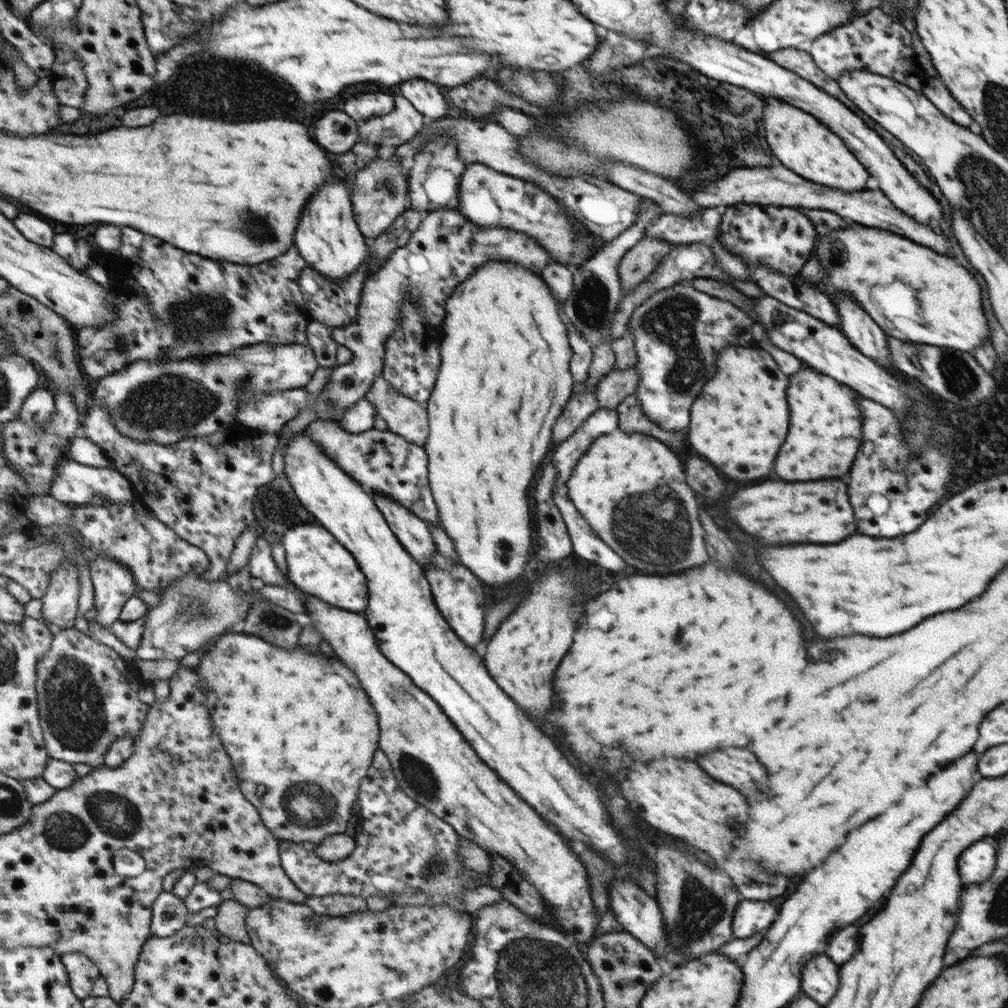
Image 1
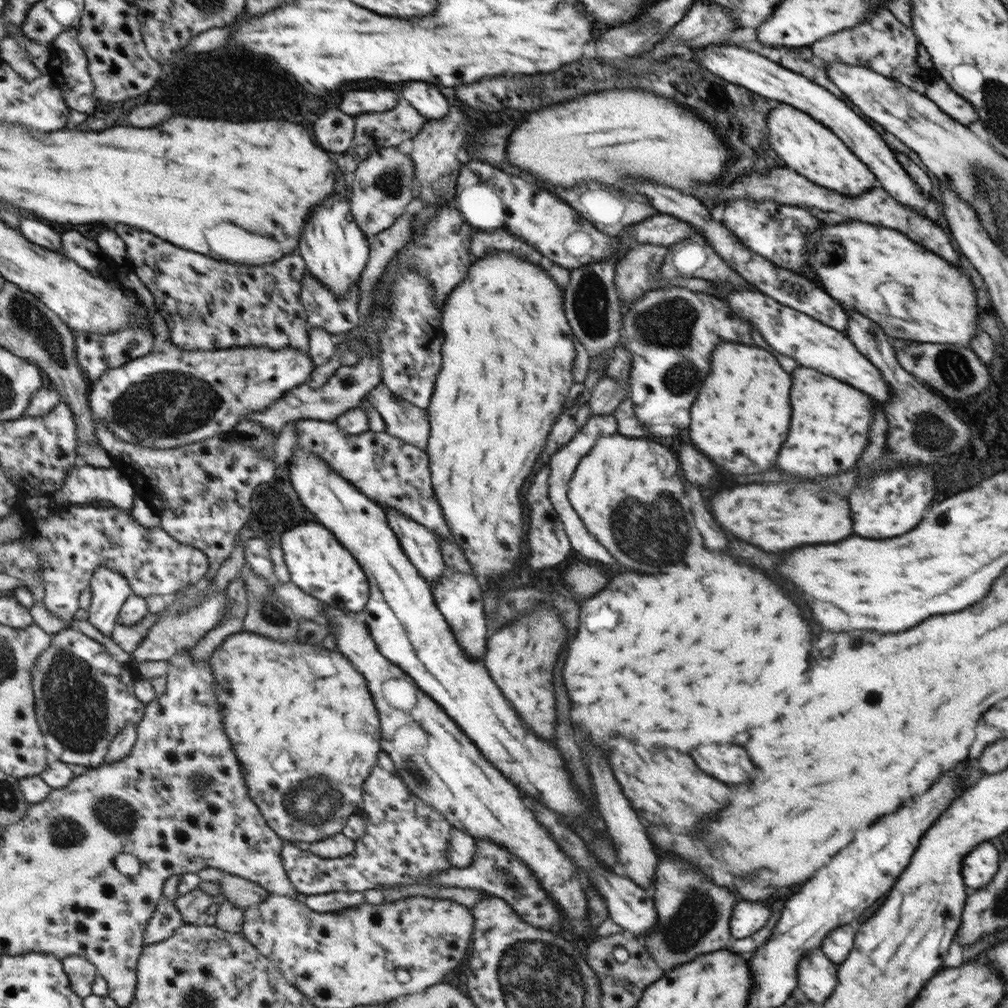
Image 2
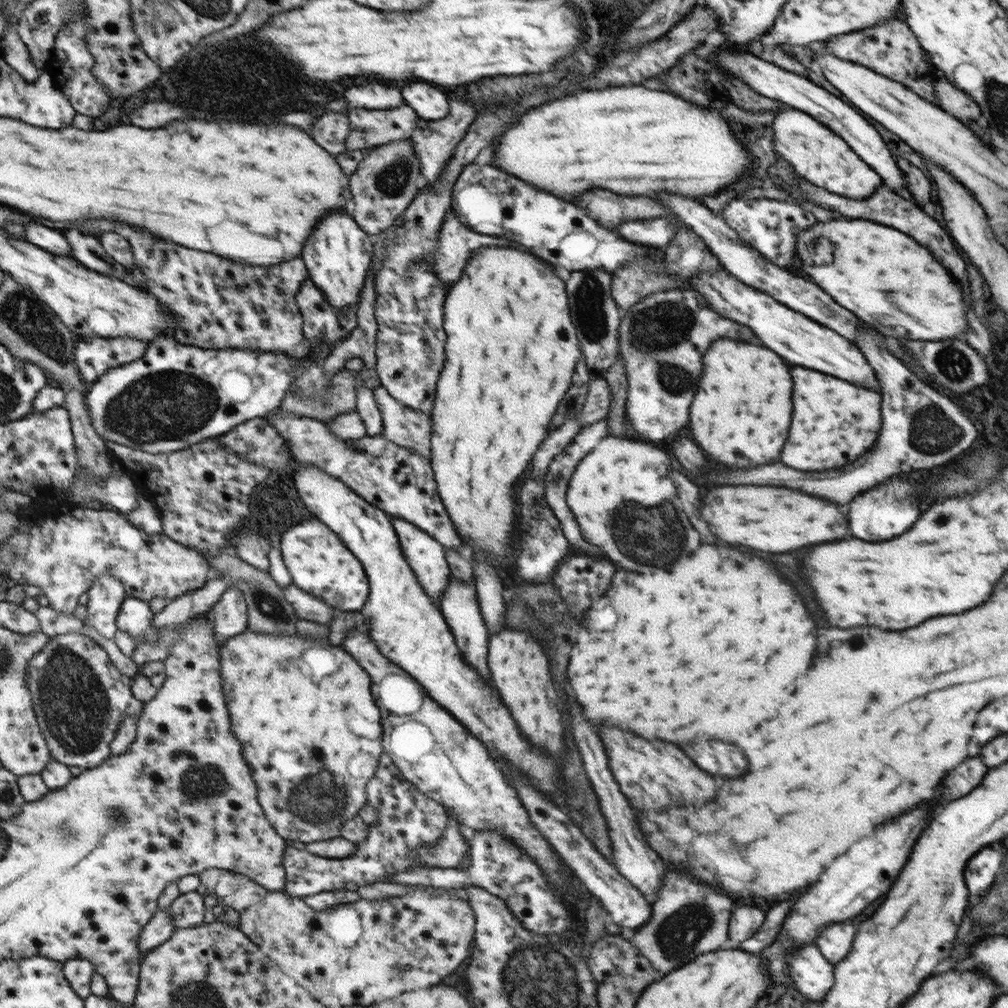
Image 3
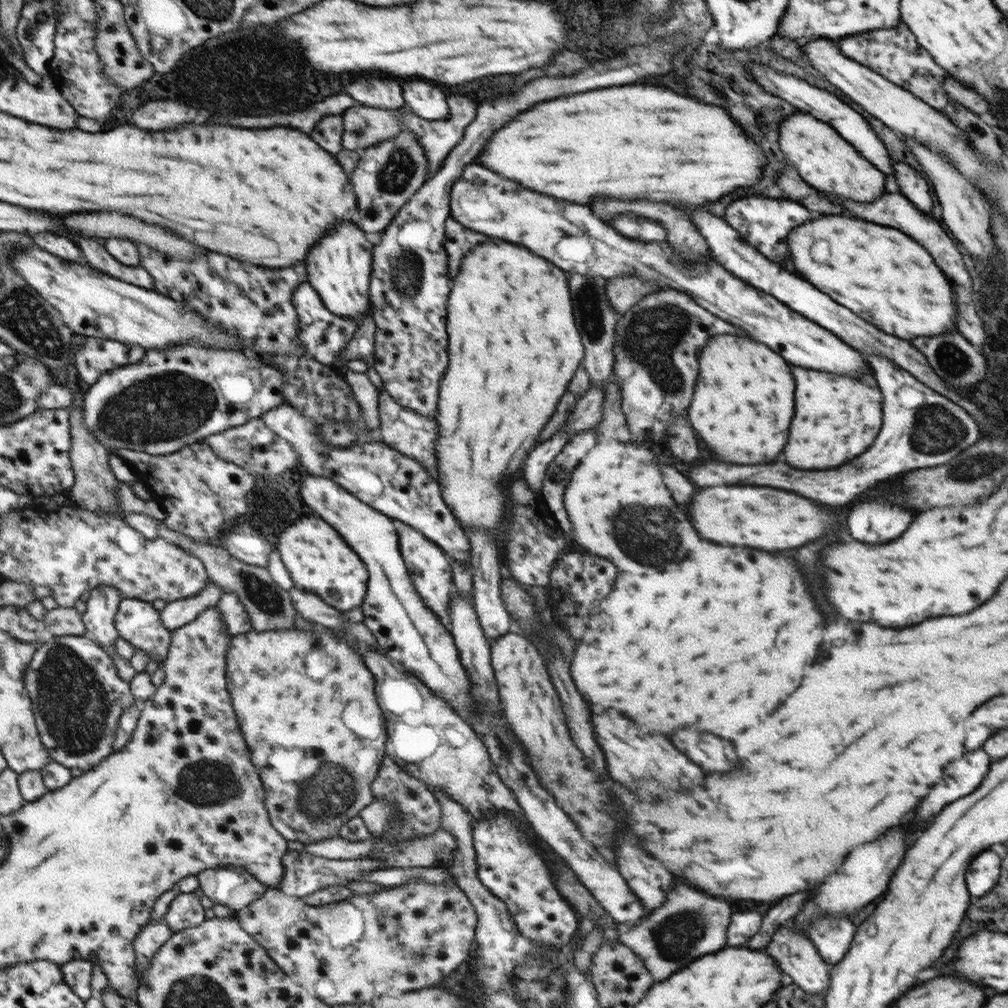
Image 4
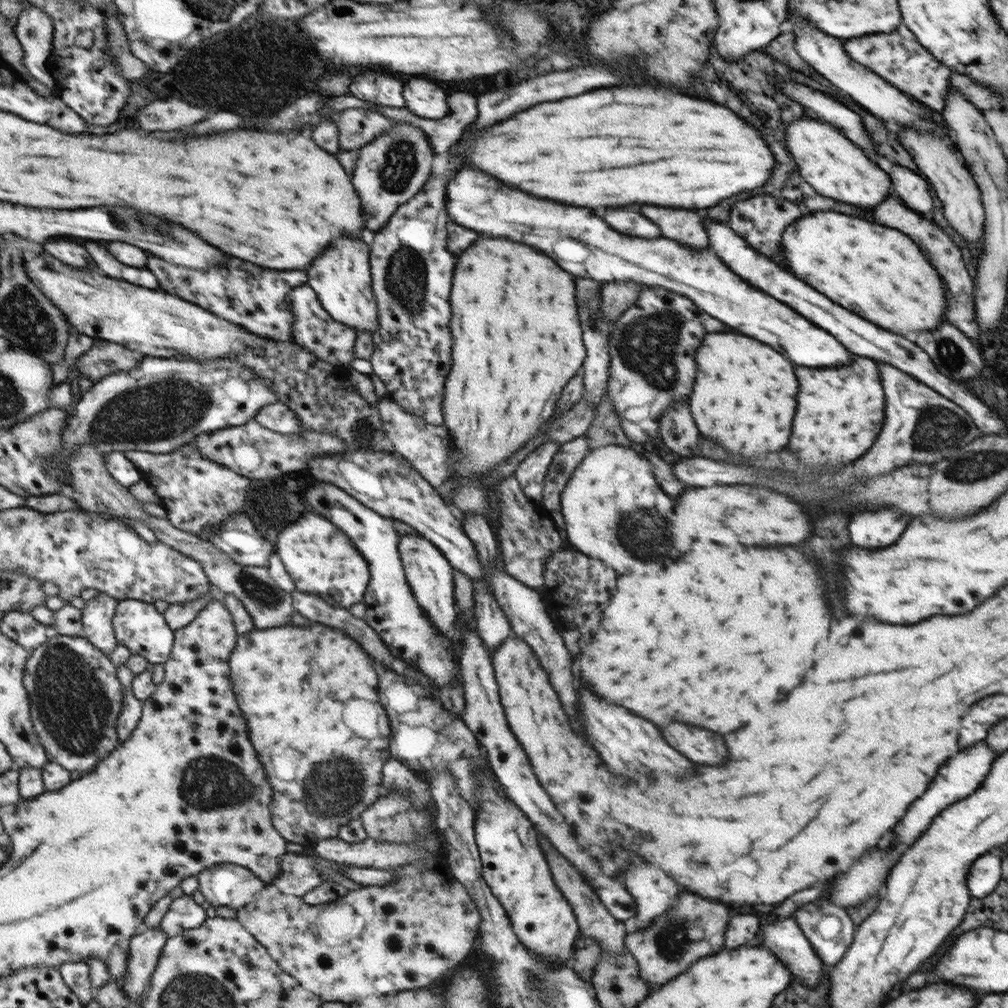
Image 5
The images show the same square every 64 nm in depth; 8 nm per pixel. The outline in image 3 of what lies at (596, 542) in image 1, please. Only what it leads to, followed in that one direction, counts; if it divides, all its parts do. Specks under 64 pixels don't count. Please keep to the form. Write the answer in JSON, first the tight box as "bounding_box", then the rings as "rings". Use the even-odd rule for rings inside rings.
{"bounding_box":[545,418,608,559],"rings":[[[606,418],[600,420],[599,422],[590,423],[590,425],[584,425],[580,432],[574,436],[572,442],[566,445],[564,451],[561,454],[558,454],[550,465],[548,465],[548,474],[545,476],[545,498],[548,505],[556,517],[558,517],[558,522],[560,522],[560,526],[562,527],[563,533],[565,534],[568,542],[574,546],[574,548],[578,548],[578,550],[582,550],[585,552],[585,555],[594,556],[594,558],[602,558],[607,559],[606,556],[600,551],[600,547],[596,547],[596,545],[592,545],[592,543],[588,543],[584,537],[582,537],[582,531],[580,531],[580,525],[578,525],[578,521],[576,520],[576,515],[572,513],[572,509],[568,507],[568,503],[566,502],[566,494],[567,489],[570,482],[570,477],[572,476],[576,466],[578,466],[579,462],[584,458],[590,451],[592,451],[595,446],[604,438],[608,437],[608,424]]]}

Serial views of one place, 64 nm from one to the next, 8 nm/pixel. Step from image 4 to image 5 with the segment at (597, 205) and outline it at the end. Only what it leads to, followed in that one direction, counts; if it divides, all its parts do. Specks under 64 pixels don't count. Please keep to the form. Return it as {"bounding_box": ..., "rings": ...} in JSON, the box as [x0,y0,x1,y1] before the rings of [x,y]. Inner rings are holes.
{"bounding_box":[640,204,708,250],"rings":[[[642,204],[640,214],[657,224],[664,238],[673,239],[674,242],[694,250],[708,248],[708,234],[702,226],[702,218],[696,212]]]}

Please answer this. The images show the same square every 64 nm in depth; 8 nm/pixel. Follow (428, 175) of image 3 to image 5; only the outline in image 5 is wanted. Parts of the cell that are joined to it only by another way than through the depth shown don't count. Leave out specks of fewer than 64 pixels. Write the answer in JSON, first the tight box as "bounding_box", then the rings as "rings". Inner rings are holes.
{"bounding_box":[362,92,478,154],"rings":[[[456,92],[450,96],[450,110],[454,110],[454,114],[450,114],[450,118],[442,118],[442,122],[416,116],[406,106],[402,108],[370,106],[365,100],[362,102],[362,108],[382,113],[393,122],[404,122],[414,128],[420,128],[422,132],[426,132],[426,140],[430,142],[434,154],[448,152],[450,146],[454,146],[462,138],[466,126],[478,118],[476,98],[466,92]]]}

